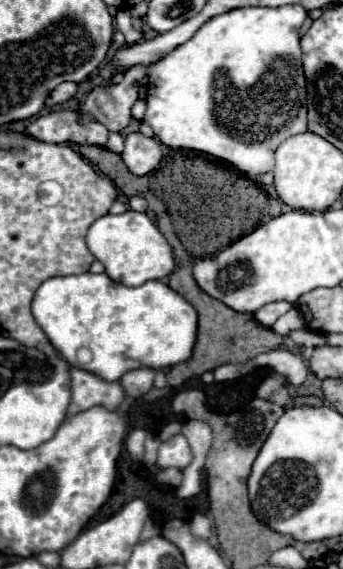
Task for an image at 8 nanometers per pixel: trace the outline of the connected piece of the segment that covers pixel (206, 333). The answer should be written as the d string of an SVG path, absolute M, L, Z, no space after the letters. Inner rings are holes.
M175 270L169 276L169 286L173 290L177 290L197 310L197 316L199 316L199 330L197 330L197 342L193 348L193 356L187 362L177 364L167 370L167 384L169 386L181 386L185 380L199 376L207 370L215 370L217 366L227 364L227 362L233 362L233 364L249 362L257 354L269 352L269 350L283 344L283 338L279 334L275 334L271 328L259 326L255 322L253 314L235 312L229 306L225 306L223 302L219 302L219 300L211 298L209 294L205 294L203 290L199 290L193 276L185 276L185 270ZM229 340L231 340L231 346L229 346Z

